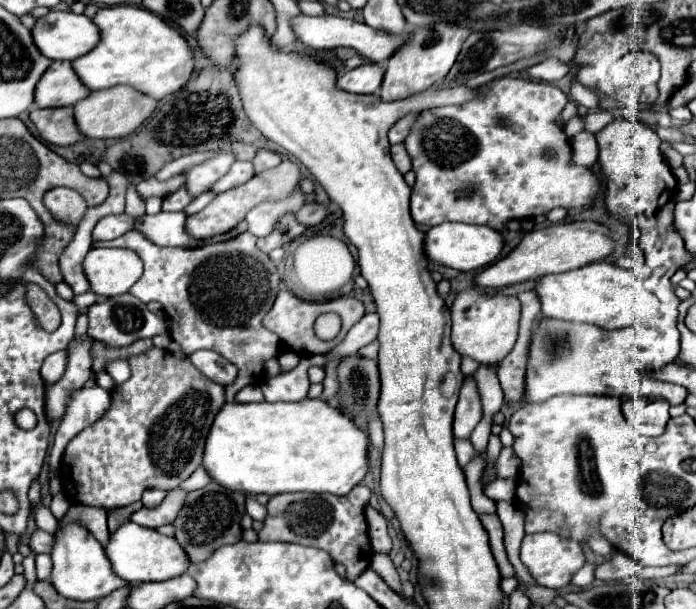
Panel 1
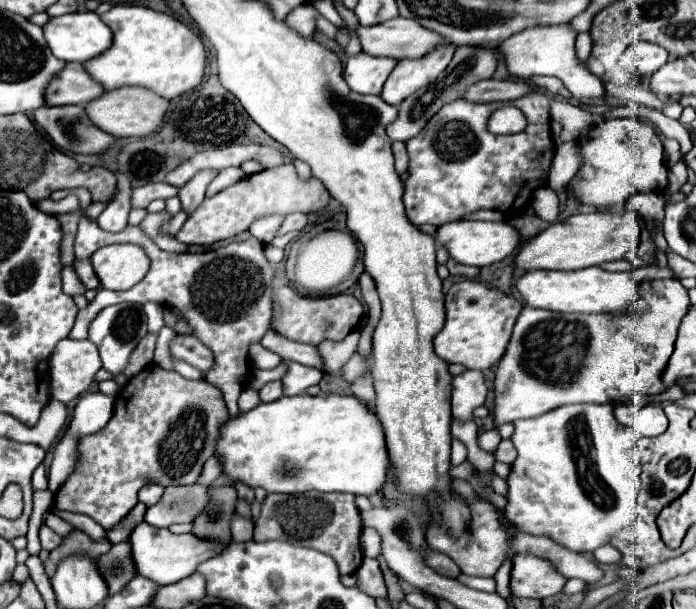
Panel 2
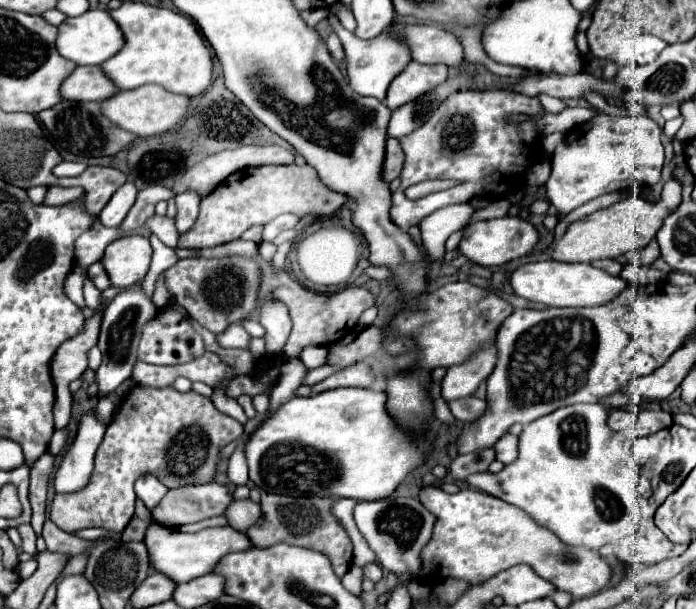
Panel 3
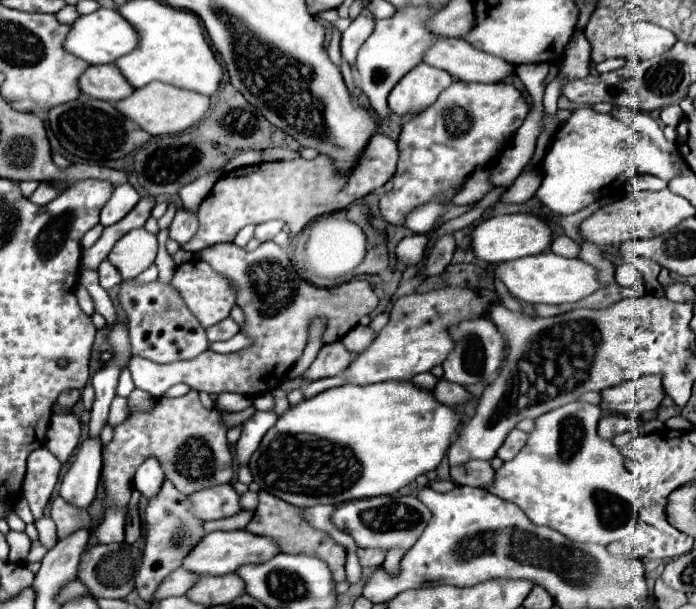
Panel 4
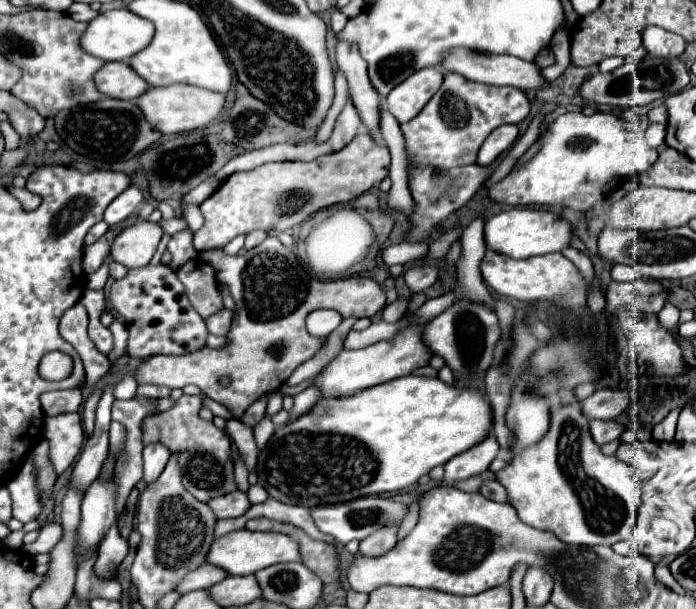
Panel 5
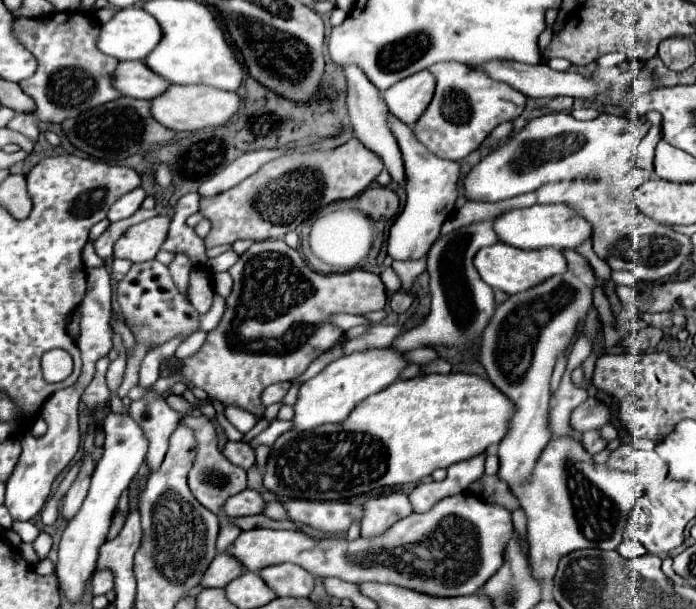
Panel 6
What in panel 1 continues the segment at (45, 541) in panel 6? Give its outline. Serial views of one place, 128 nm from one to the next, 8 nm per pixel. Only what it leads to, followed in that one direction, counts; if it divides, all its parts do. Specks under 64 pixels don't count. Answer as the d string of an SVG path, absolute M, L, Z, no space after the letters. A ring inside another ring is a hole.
M150 348L148 352L128 360L132 376L116 386L112 392L110 410L92 426L82 430L76 438L70 440L64 452L60 480L64 494L78 504L98 506L104 510L128 506L140 500L142 492L148 488L172 490L180 482L190 478L190 474L202 466L204 444L210 432L210 426L224 406L224 388L208 380L200 370L196 370L188 358L178 360L164 348Z

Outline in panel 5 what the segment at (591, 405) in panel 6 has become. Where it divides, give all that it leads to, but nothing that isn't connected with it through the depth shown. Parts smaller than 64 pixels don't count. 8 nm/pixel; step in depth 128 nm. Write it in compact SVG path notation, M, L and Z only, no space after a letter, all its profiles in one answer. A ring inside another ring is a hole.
M602 388L596 390L586 400L578 402L580 410L588 420L614 420L618 414L622 414L632 402L632 396L628 390L612 390Z

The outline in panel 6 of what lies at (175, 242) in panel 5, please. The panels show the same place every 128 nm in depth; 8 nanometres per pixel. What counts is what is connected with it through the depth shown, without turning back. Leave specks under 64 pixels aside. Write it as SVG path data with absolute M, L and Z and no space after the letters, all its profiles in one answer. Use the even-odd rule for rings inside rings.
M176 254L174 262L168 266L172 272L172 280L176 284L176 288L180 290L180 294L188 294L188 274L192 270L192 262L186 254Z

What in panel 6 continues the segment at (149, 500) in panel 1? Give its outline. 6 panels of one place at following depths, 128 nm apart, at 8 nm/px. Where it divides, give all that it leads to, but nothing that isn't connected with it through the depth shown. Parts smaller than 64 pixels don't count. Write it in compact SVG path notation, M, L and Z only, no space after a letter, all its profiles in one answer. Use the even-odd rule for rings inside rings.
M148 388L142 398L132 400L128 412L144 428L146 438L150 440L146 462L150 472L156 472L168 450L168 438L186 412L178 412L170 408L166 398L154 392L152 388Z

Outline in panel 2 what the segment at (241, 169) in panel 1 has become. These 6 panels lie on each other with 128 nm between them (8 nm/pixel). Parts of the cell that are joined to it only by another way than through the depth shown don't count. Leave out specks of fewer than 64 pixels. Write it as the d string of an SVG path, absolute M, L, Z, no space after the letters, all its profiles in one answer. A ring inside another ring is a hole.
M226 168L226 170L222 170L222 172L214 178L214 182L208 186L206 196L214 196L214 194L218 194L218 192L224 190L226 186L236 184L240 178L244 178L244 172L242 172L240 168Z

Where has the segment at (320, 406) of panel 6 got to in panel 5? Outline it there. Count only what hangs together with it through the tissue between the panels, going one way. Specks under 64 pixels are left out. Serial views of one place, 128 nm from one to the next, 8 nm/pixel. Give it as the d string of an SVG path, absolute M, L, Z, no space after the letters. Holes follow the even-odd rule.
M408 326L388 342L376 342L362 350L342 350L312 382L314 388L320 388L320 400L354 396L356 392L362 392L366 388L384 384L400 376L408 376L416 368L426 366L432 352L420 342L420 332L422 326Z

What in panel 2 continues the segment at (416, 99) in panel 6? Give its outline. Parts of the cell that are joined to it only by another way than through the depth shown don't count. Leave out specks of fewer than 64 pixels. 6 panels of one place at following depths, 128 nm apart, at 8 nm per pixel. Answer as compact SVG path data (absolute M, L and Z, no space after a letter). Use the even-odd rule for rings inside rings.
M442 44L434 52L422 56L422 58L400 60L384 84L382 98L388 104L398 106L412 92L416 92L422 86L436 80L440 76L440 72L444 72L444 68L450 64L452 56L454 56L454 46Z

